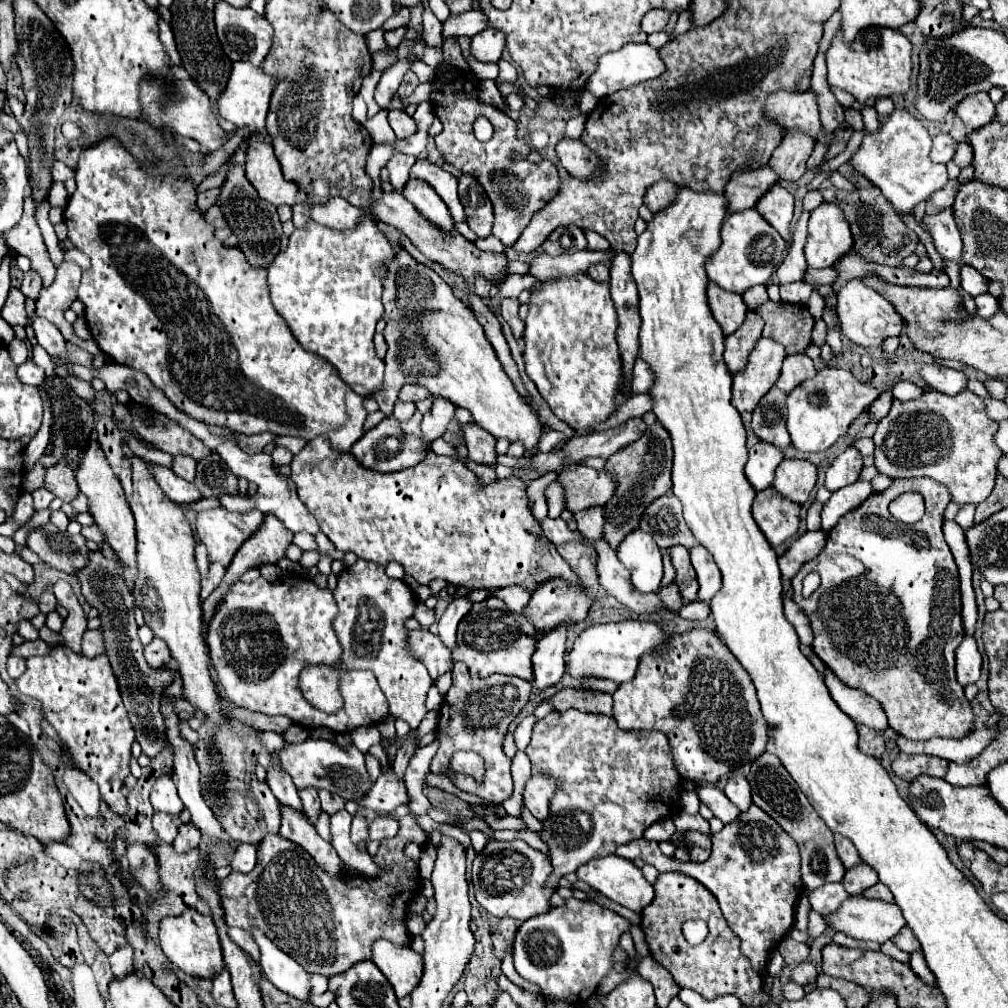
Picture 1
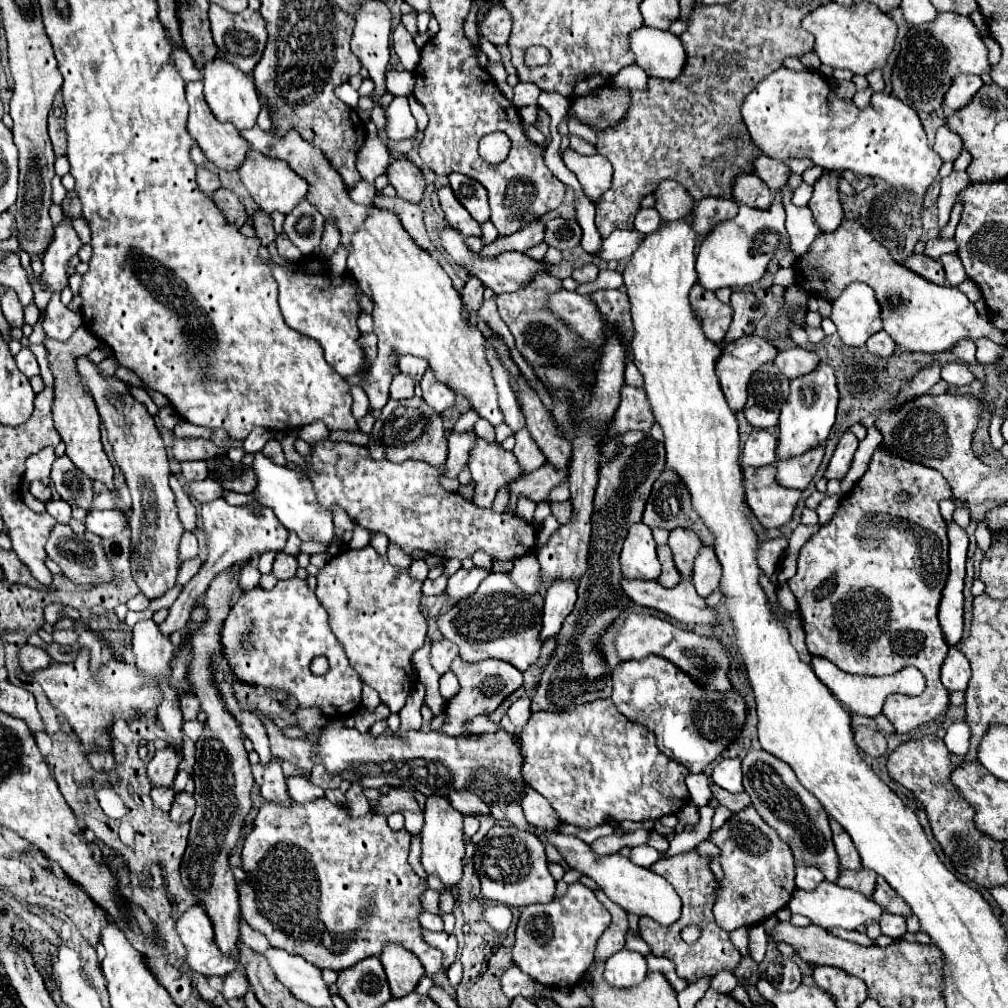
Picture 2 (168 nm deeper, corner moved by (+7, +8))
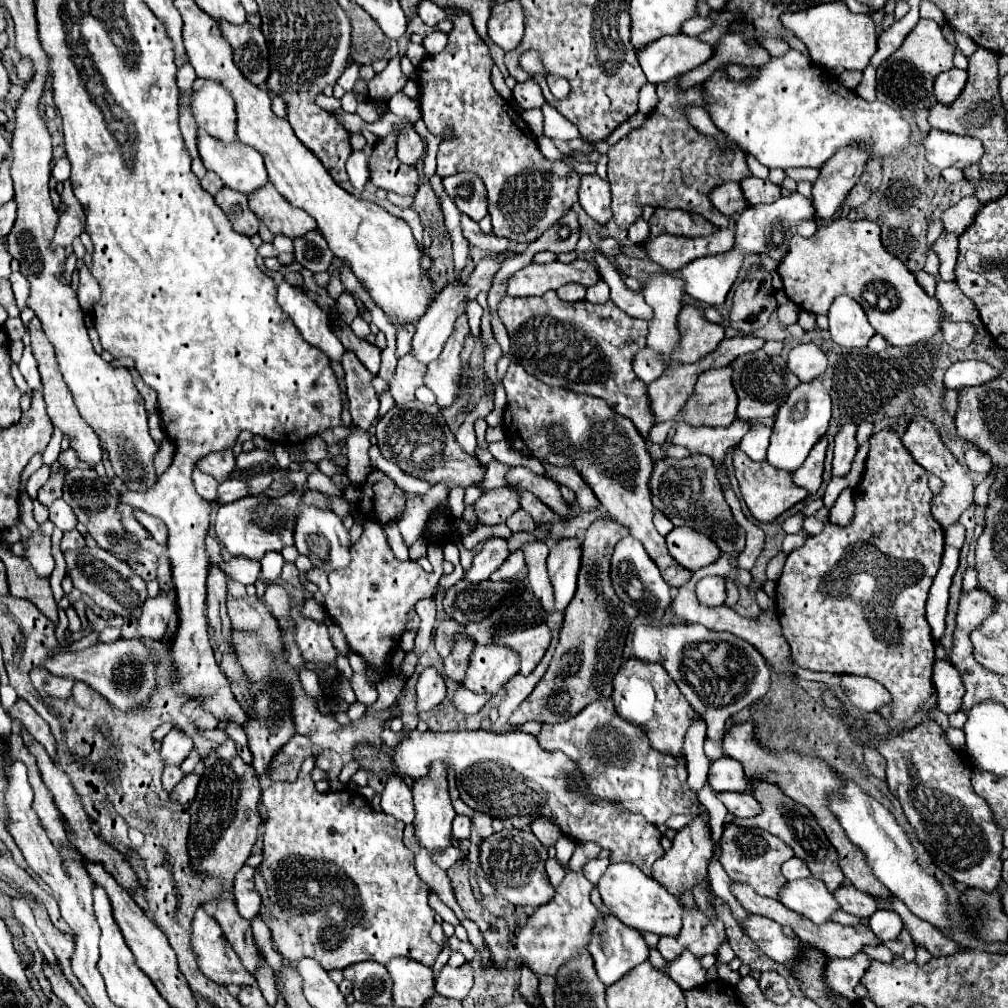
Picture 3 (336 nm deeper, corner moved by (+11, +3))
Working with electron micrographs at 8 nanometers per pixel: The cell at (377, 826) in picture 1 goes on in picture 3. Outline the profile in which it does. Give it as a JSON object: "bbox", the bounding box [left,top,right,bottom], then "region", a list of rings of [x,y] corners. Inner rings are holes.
{"bbox":[381,775,413,823],"region":[[[391,775],[383,793],[381,793],[381,807],[385,813],[393,815],[395,819],[403,823],[413,823],[413,801],[411,801],[411,789],[401,779],[401,775]]]}

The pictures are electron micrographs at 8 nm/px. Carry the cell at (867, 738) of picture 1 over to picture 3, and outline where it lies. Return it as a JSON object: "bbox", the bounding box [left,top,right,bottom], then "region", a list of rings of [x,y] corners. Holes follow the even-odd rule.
{"bbox":[865,749,885,779],"region":[[[867,749],[865,751],[865,765],[867,769],[879,777],[879,779],[885,779],[885,759],[875,751],[875,749]]]}

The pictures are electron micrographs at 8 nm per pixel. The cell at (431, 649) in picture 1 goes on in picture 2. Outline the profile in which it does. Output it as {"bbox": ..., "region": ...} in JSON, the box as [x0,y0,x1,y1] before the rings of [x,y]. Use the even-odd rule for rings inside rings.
{"bbox":[431,638,457,674],"region":[[[445,638],[431,642],[431,666],[439,674],[445,674],[449,670],[455,656],[457,656],[457,646],[453,646],[453,642]]]}

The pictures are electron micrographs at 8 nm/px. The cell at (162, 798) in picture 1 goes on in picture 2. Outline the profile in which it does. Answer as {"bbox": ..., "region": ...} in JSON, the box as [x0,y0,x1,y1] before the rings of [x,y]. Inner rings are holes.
{"bbox":[147,746,181,786],"region":[[[171,746],[157,750],[153,760],[147,766],[151,786],[171,786],[175,780],[179,762],[181,762],[181,756]]]}

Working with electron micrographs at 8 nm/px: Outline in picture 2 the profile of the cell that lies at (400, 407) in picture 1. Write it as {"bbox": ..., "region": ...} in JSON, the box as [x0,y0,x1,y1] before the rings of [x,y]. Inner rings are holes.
{"bbox":[389,374,413,400],"region":[[[395,374],[395,378],[393,378],[393,382],[391,382],[391,392],[389,392],[389,396],[391,398],[397,398],[397,400],[403,400],[403,398],[409,398],[409,396],[413,396],[413,380],[409,378],[409,376],[405,376],[405,374]]]}

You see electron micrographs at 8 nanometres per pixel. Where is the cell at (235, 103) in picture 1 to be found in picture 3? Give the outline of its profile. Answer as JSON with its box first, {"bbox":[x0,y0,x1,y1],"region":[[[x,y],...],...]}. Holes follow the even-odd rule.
{"bbox":[191,81,235,141],"region":[[[205,81],[203,89],[191,95],[191,113],[197,127],[217,141],[235,141],[235,103],[217,81]]]}

